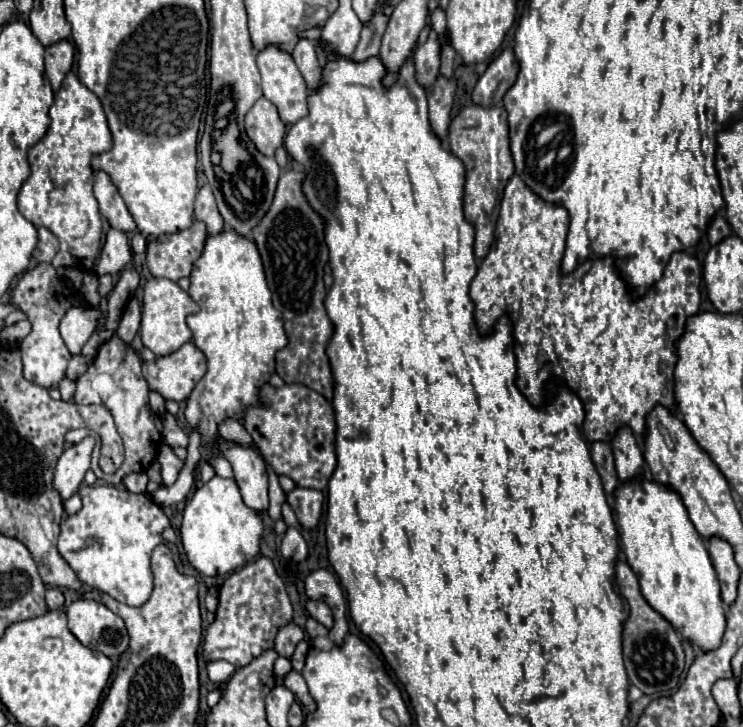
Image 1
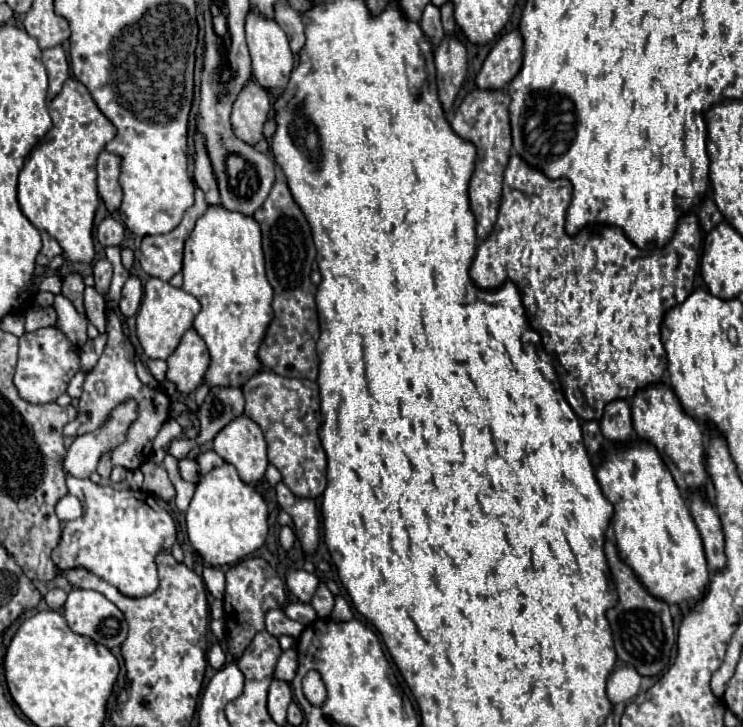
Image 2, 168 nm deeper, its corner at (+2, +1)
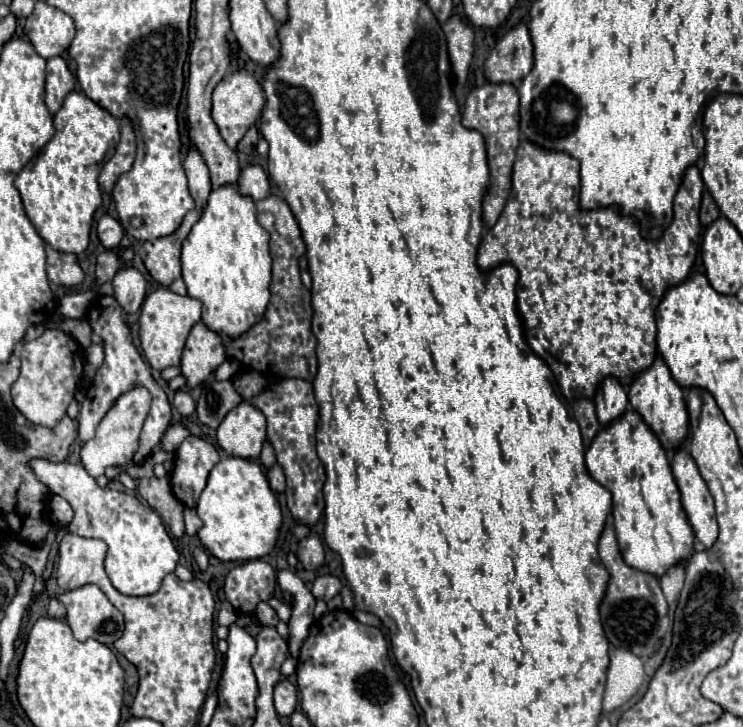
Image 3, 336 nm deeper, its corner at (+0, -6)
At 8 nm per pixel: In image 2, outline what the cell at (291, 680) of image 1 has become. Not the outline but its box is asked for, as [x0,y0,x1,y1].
[274,649,298,683]

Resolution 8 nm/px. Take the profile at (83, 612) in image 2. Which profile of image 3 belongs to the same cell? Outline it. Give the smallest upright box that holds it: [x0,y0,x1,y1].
[58,584,124,646]

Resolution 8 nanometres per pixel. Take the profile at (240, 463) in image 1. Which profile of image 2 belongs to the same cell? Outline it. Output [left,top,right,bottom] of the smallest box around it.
[214,415,268,485]

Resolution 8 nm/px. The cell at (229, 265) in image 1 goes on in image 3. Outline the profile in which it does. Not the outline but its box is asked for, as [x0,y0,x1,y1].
[182,184,270,340]

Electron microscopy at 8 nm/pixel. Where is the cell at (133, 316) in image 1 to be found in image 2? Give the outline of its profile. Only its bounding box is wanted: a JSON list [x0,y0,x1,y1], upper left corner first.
[120,275,142,317]

